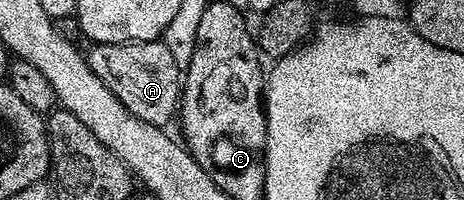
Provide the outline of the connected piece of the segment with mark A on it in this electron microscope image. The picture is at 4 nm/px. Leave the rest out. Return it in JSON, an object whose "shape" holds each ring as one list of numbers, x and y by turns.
{"shape":[[160,39,132,40,129,44,93,44,90,49,87,52,87,59,91,70,107,85,111,94,115,94,115,98,119,98,119,102,123,102,123,106,131,110,131,114,135,114,143,122,158,126,168,125,168,120,178,115,183,70,175,62,171,50,167,50,167,46]]}

